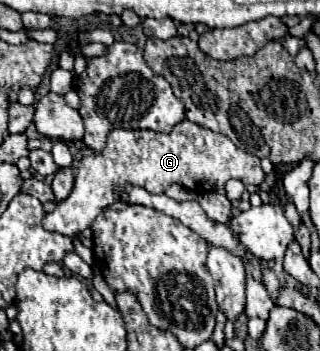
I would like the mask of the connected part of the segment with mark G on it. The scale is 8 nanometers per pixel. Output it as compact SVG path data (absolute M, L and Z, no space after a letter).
M189 119L177 123L167 135L155 131L115 129L107 137L105 151L81 159L71 195L57 203L55 211L45 215L43 227L61 235L79 235L101 211L105 211L105 207L119 201L119 183L135 183L151 193L165 193L171 183L179 183L195 193L209 189L225 193L225 183L229 179L241 179L245 185L259 185L265 179L265 173L259 165L259 157L241 151L221 133L191 123Z

